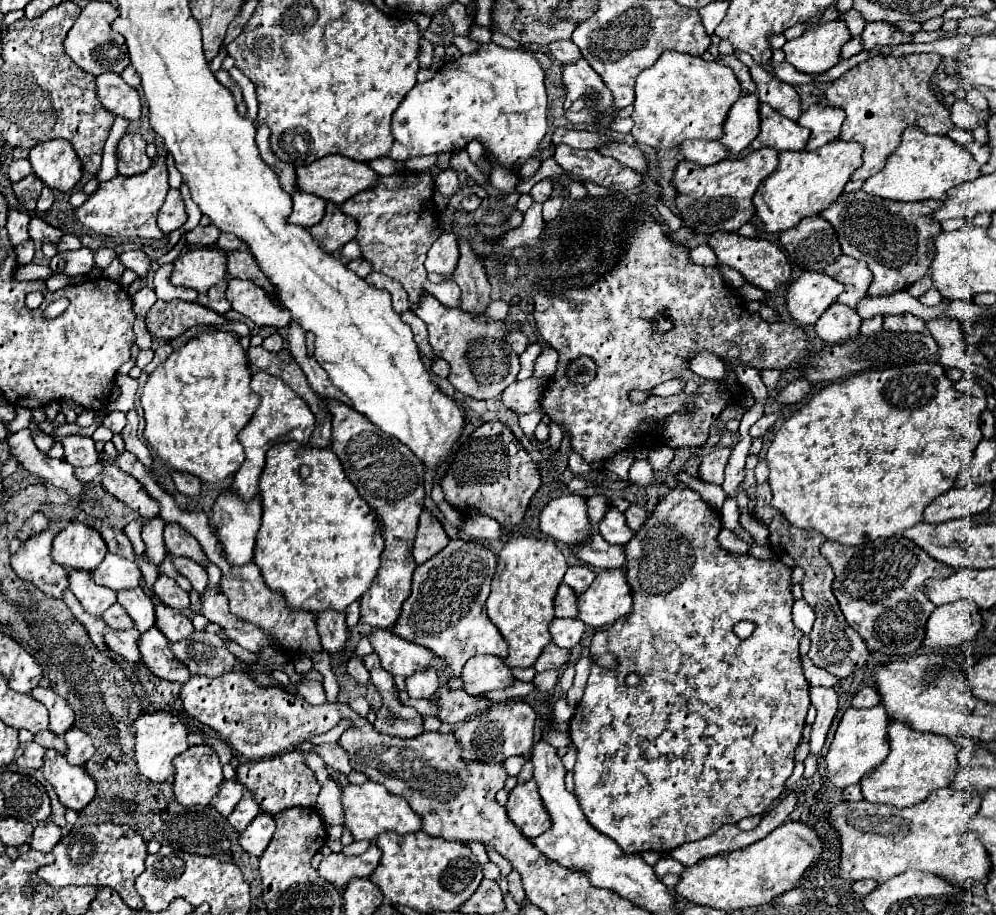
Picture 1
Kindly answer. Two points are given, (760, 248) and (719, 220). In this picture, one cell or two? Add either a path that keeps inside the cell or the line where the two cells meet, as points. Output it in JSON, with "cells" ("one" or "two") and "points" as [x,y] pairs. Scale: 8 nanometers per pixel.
{"cells":"two","points":[[709,236],[716,234],[716,231],[723,231],[725,232],[725,234],[732,234],[738,232]]}

